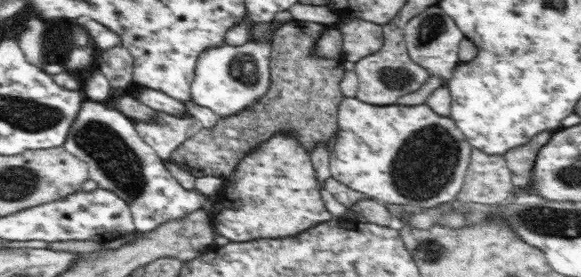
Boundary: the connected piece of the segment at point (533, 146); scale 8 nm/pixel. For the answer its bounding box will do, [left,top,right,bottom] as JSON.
[504,131,552,195]

